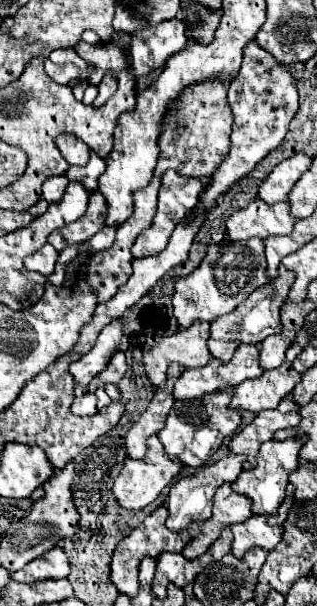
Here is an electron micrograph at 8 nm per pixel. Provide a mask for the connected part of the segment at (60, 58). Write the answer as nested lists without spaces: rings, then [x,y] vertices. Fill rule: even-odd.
[[[58,48],[50,54],[50,60],[56,62],[56,64],[66,64],[66,62],[72,62],[76,64],[77,67],[80,67],[81,77],[87,77],[87,64],[72,48]]]

